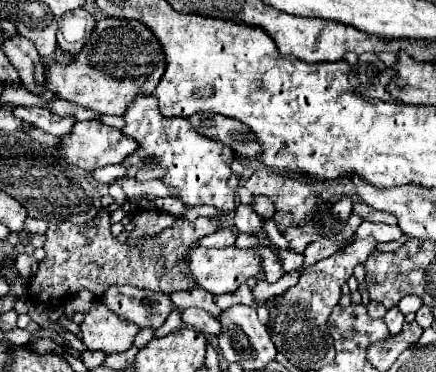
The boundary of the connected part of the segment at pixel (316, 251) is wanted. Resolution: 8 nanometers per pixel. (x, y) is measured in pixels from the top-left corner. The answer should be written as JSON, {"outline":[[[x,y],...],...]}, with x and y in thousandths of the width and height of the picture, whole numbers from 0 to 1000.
{"outline":[[[739,640],[739,645],[725,645],[725,651],[706,656],[706,667],[697,672],[697,710],[688,715],[688,726],[697,726],[697,720],[706,720],[711,710],[725,710],[725,704],[734,704],[739,694],[766,683],[766,677],[771,677],[784,656],[794,656],[794,651],[803,651],[803,645],[766,651],[761,640]]]}

